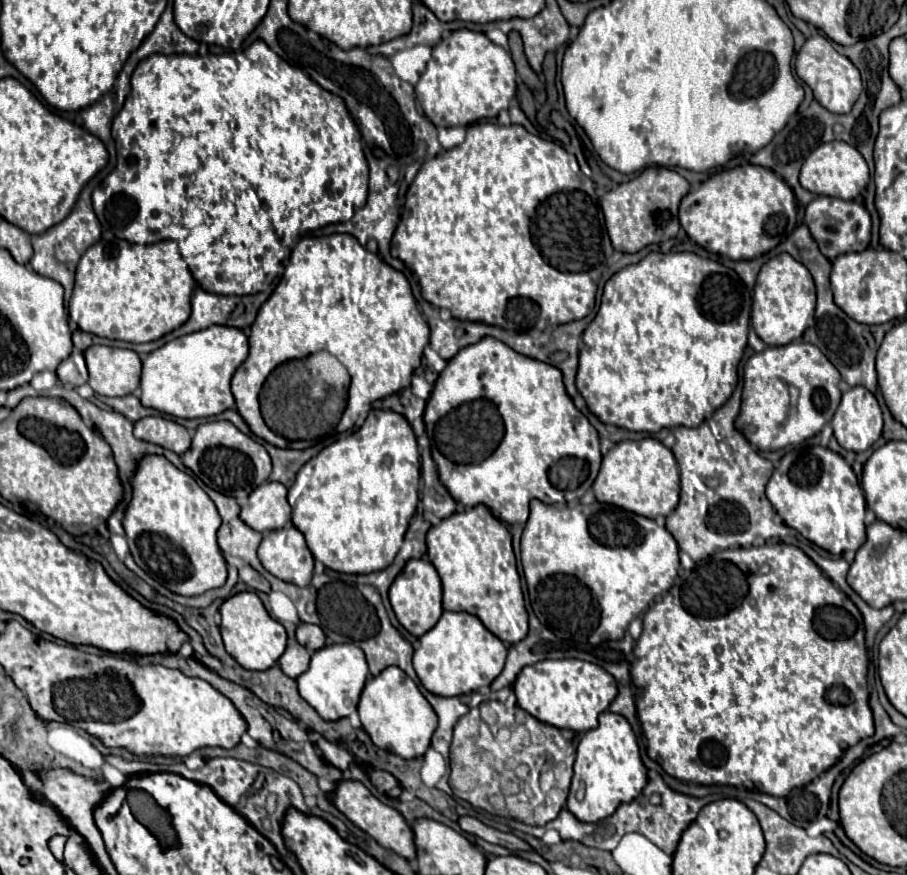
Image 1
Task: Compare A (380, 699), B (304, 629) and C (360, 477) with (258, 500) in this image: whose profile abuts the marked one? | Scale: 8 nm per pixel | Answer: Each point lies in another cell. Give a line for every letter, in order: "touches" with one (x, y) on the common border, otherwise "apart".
A: apart
B: apart
C: touches (289, 505)

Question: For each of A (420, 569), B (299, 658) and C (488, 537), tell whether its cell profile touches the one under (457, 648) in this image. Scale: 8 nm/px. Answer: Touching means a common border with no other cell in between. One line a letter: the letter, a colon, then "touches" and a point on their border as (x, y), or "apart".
A: touches (433, 626)
B: apart
C: touches (482, 623)

